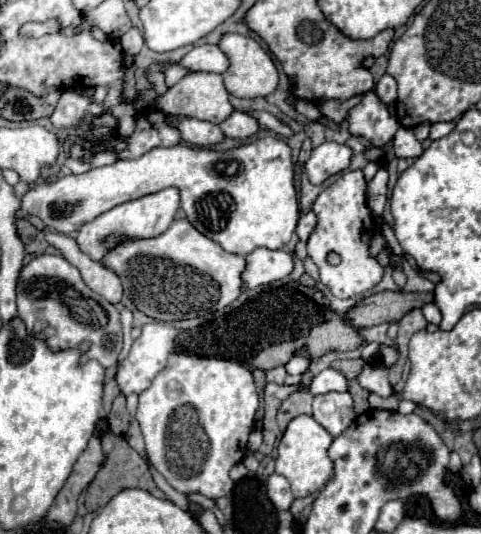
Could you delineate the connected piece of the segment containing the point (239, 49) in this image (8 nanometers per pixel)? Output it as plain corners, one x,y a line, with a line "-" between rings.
224,33
218,41
218,47
226,53
226,57
230,61
228,69
222,73
222,79
224,79
226,89
234,97
266,97
276,89
278,71
270,59
270,55
260,47
258,41
254,41
252,37
246,37
246,35
238,35
238,33

